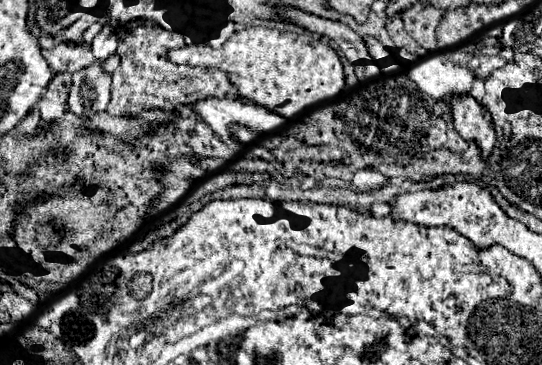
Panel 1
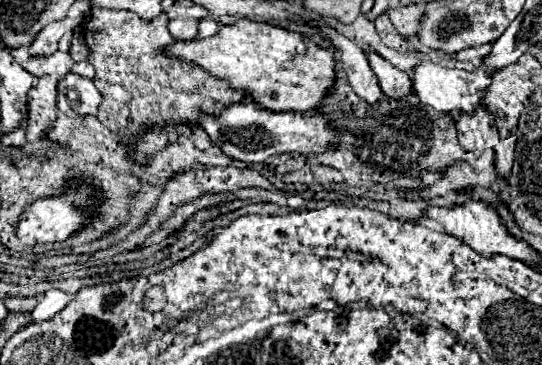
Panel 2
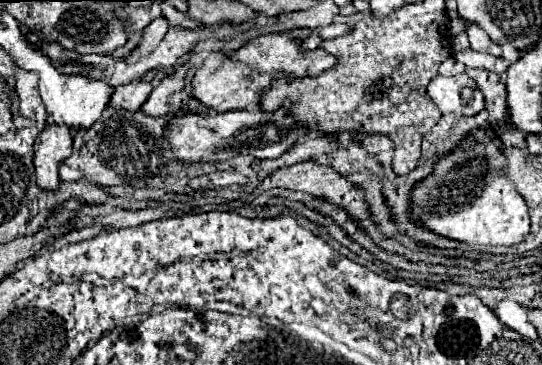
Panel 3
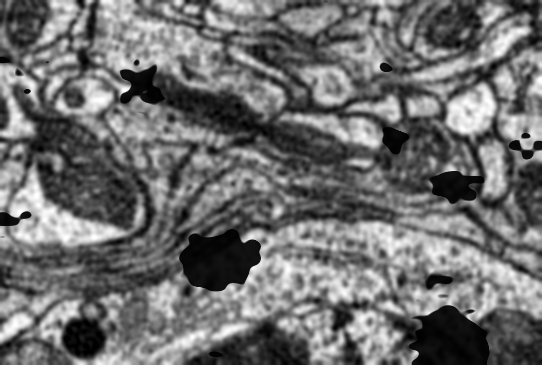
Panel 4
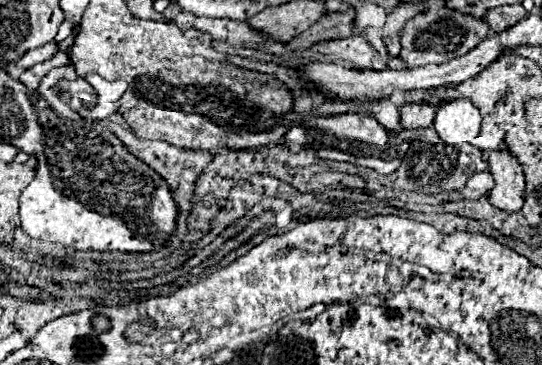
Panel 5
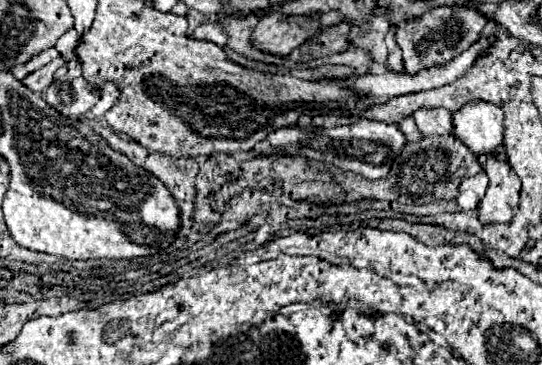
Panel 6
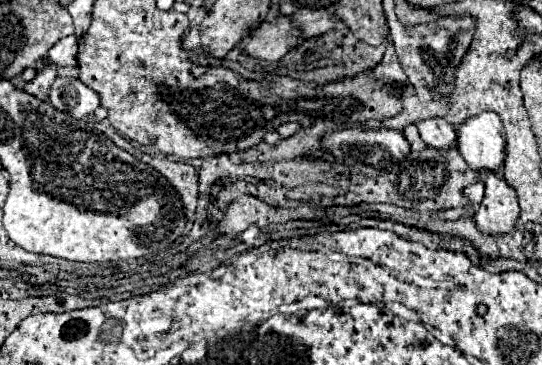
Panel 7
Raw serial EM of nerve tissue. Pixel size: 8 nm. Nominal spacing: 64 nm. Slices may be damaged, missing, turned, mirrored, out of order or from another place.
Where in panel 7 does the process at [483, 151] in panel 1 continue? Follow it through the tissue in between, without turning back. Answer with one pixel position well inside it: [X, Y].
[498, 214]

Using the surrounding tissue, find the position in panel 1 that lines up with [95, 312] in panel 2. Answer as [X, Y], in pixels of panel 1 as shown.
[76, 303]

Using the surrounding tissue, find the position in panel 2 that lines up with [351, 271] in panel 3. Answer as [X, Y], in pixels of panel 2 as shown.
[198, 268]

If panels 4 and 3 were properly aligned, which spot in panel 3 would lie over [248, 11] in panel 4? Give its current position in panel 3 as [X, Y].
[293, 11]

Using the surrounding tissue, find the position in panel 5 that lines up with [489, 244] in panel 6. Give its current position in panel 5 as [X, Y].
[502, 236]

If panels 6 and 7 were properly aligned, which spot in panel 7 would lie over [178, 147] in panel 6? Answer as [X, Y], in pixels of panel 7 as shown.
[178, 149]

